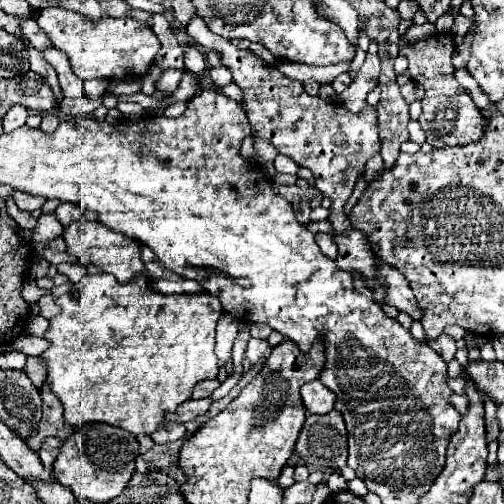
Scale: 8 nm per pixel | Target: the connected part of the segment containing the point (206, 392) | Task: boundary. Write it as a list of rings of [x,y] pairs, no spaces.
[[[212,379],[212,381],[202,381],[194,387],[194,393],[192,393],[192,399],[204,399],[204,397],[210,397],[214,389],[220,387],[220,381],[218,379]]]

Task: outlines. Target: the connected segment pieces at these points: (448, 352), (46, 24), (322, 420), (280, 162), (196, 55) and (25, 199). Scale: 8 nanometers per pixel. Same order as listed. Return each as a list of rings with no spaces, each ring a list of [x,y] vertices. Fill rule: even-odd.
[[[442,333],[438,339],[430,339],[428,345],[434,347],[434,351],[438,351],[444,361],[452,361],[456,355],[456,343],[446,333]]]
[[[46,7],[38,11],[36,21],[52,39],[54,47],[68,55],[68,61],[75,75],[80,79],[98,79],[98,77],[110,79],[110,81],[140,79],[148,71],[148,67],[152,65],[160,49],[160,41],[152,33],[152,29],[146,23],[130,19],[130,17],[124,17],[124,19],[104,17],[104,19],[92,21],[74,11],[66,11],[60,7]],[[148,55],[152,55],[150,61],[146,59]]]
[[[338,411],[308,415],[296,441],[296,453],[302,455],[314,471],[344,469],[348,437],[342,415]]]
[[[278,154],[276,159],[273,162],[274,167],[278,173],[288,173],[288,175],[298,175],[300,167],[286,155]]]
[[[188,47],[184,56],[185,68],[197,75],[203,75],[206,71],[206,63],[203,55],[196,47]]]
[[[14,191],[12,193],[16,205],[22,209],[22,211],[36,211],[44,205],[44,199],[42,197],[34,197],[34,195],[28,195],[24,191]]]

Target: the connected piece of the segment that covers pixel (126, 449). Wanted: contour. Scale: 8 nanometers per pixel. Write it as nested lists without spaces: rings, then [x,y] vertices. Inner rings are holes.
[[[92,423],[74,431],[74,435],[64,441],[58,459],[54,461],[52,475],[60,485],[70,489],[76,499],[88,499],[94,503],[106,503],[118,497],[134,475],[134,461],[140,455],[138,441],[128,431],[110,427],[106,423]]]

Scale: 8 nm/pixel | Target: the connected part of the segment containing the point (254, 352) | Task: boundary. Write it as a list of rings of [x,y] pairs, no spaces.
[[[250,339],[248,341],[248,349],[246,349],[246,355],[248,355],[248,359],[250,359],[250,363],[254,365],[254,363],[258,363],[258,361],[262,361],[264,357],[266,357],[266,353],[268,353],[268,341],[264,341],[264,339]]]

